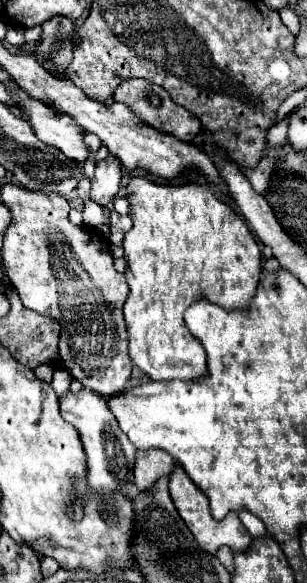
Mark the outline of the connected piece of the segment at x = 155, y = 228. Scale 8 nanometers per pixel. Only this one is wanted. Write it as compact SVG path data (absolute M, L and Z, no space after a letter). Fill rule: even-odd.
M132 178L128 184L128 200L134 226L124 238L126 280L130 286L130 294L124 302L124 318L132 364L152 380L200 380L208 374L206 352L201 342L188 332L184 310L200 298L224 310L248 308L262 270L260 248L244 220L238 218L228 204L218 200L208 184L158 186L146 178Z

